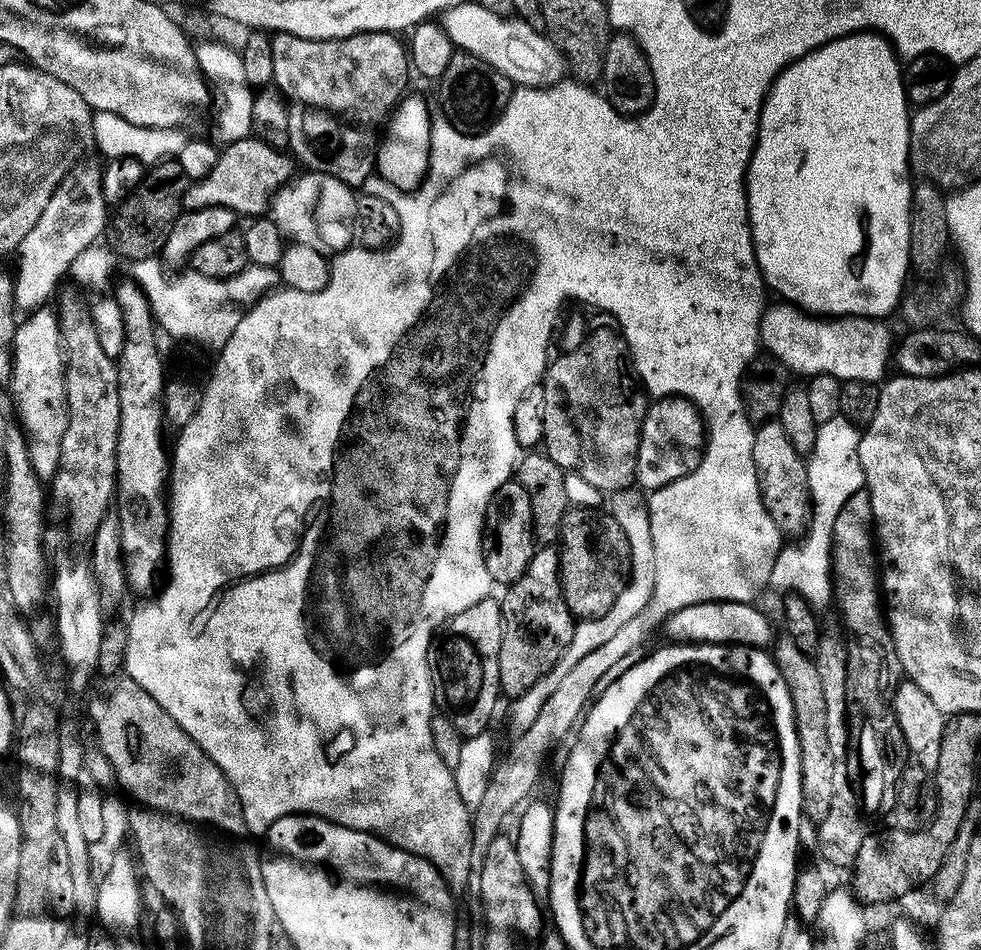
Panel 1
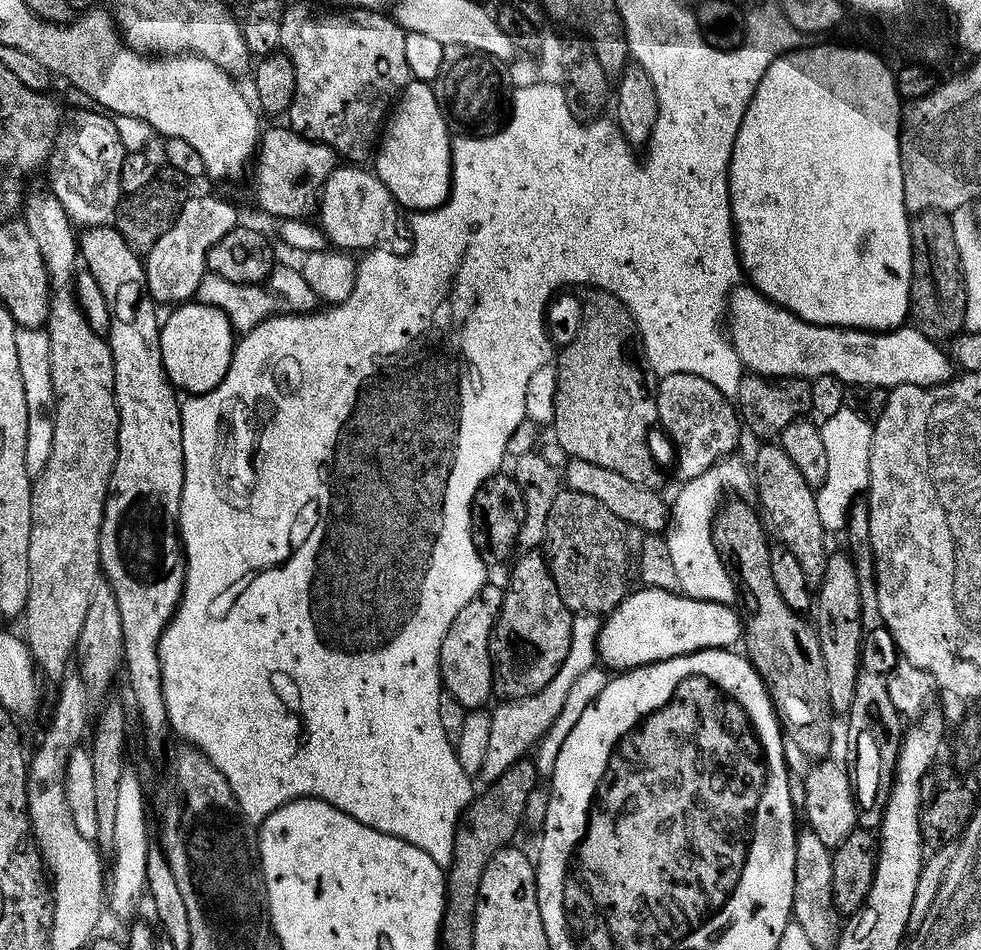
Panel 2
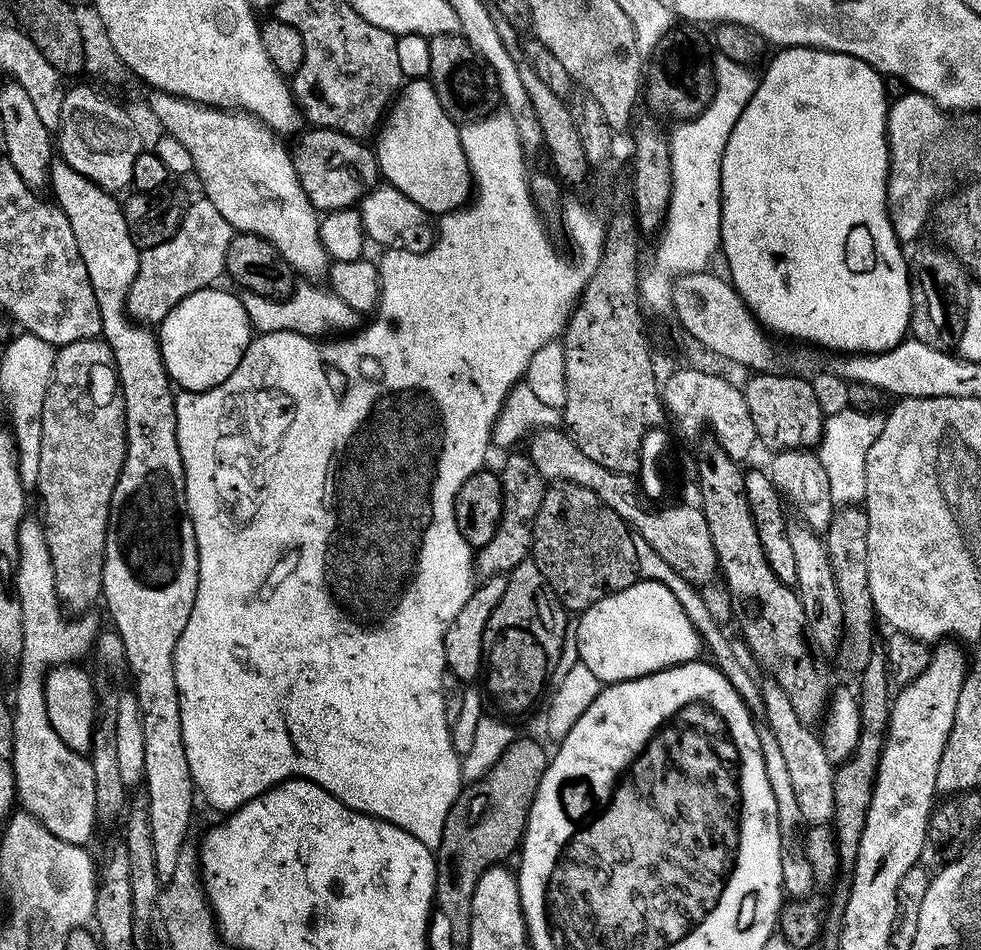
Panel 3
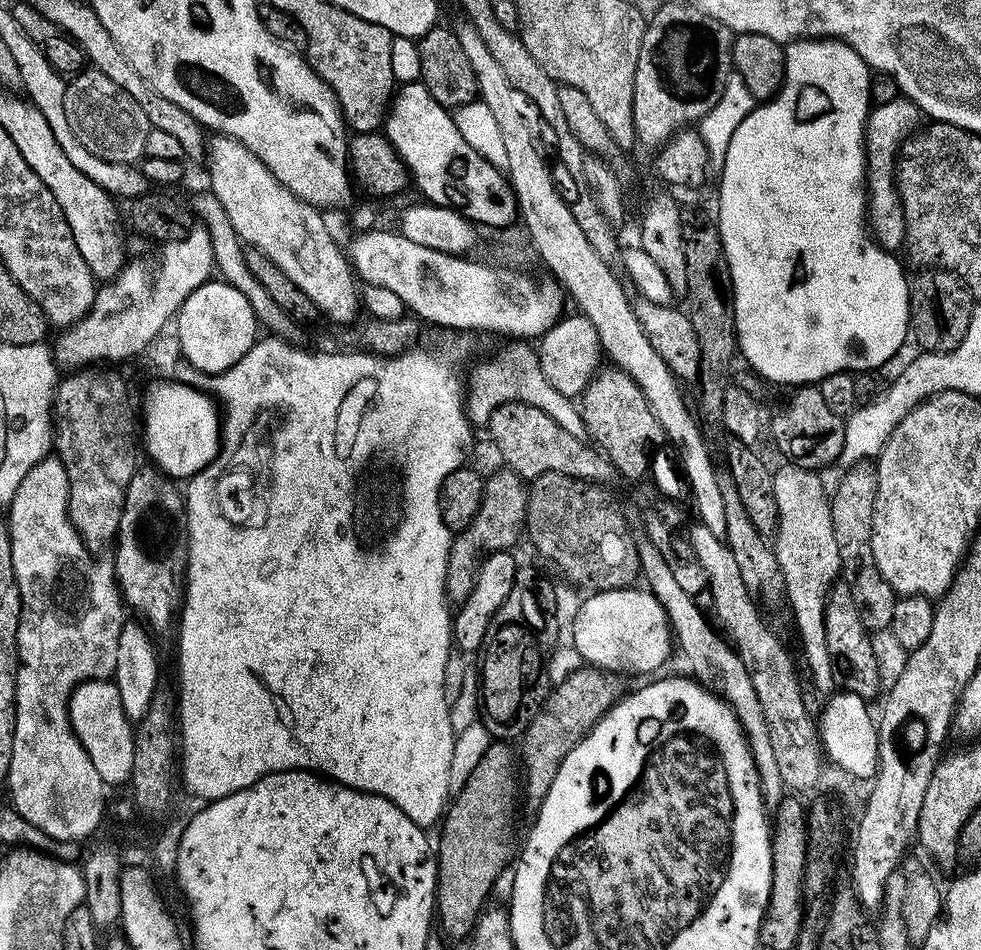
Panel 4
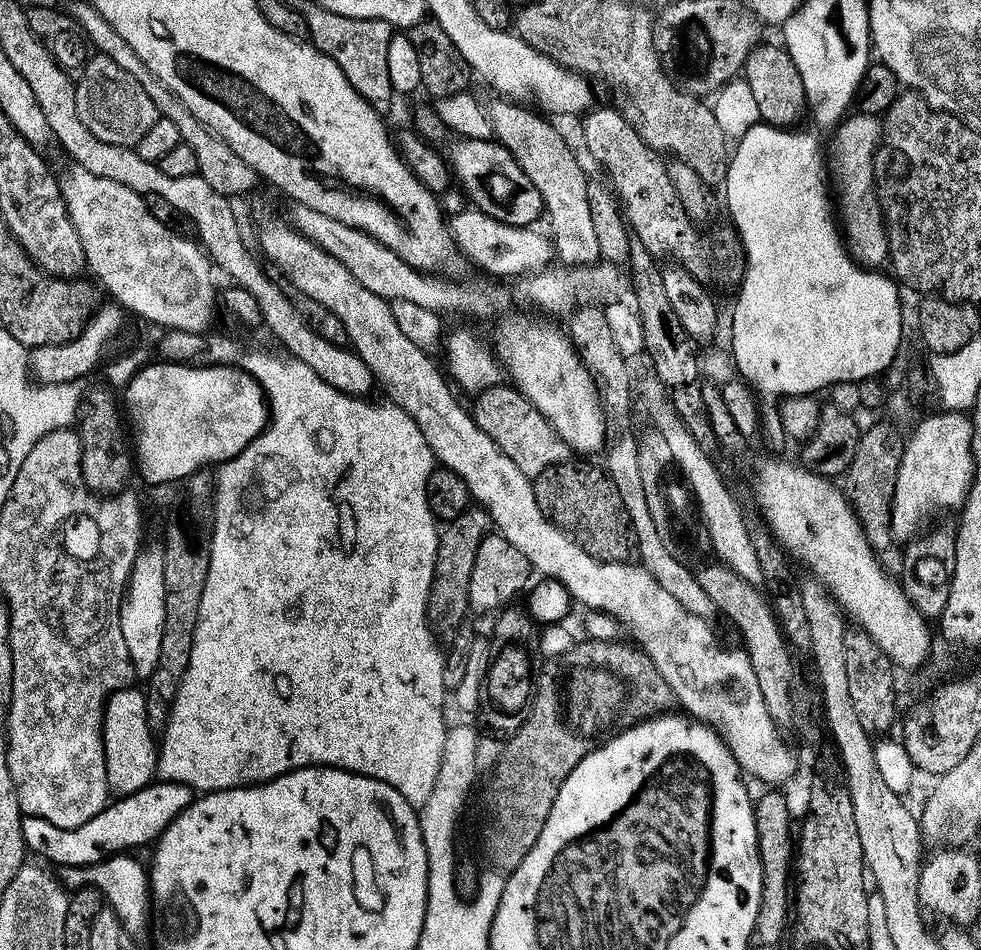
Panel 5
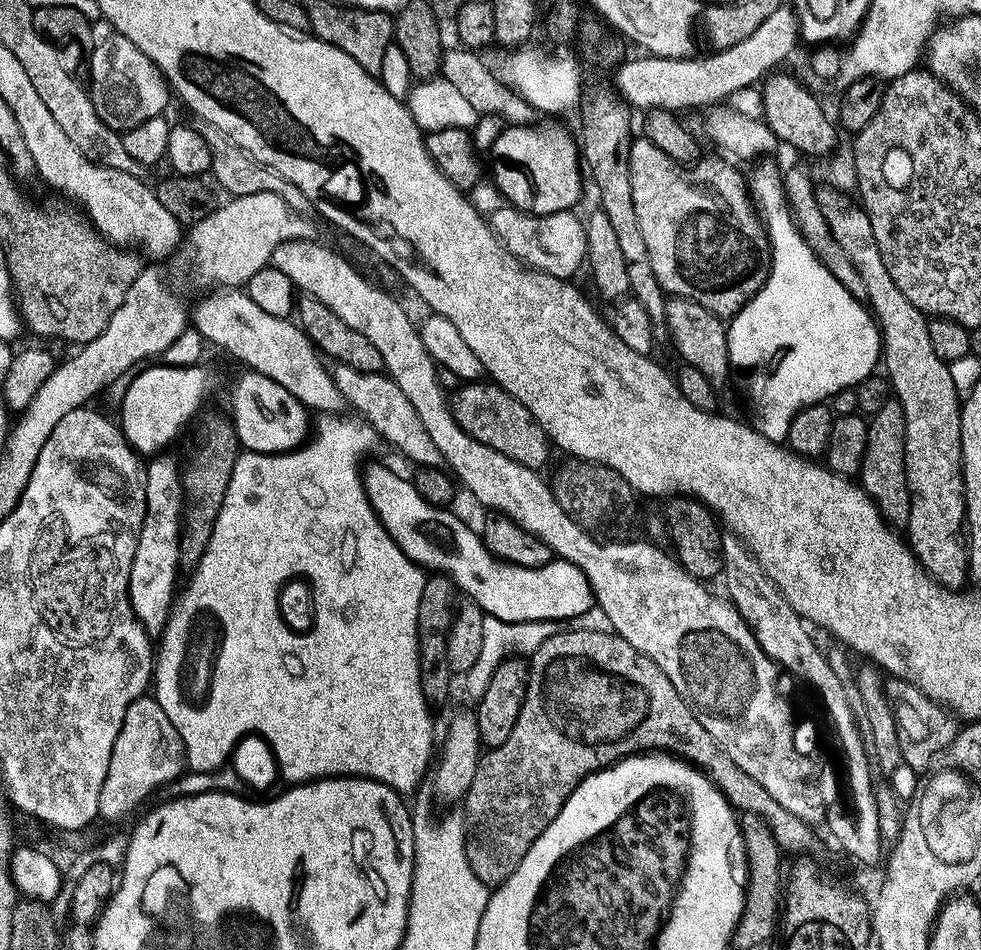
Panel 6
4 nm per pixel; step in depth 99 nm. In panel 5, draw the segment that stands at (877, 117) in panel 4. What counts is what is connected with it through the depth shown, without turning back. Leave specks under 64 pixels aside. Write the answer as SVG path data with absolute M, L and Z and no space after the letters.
M857 111L840 121L833 131L832 156L830 152L830 172L842 187L844 200L844 220L842 216L842 236L845 248L857 264L864 266L872 256L873 265L880 266L888 259L887 230L884 227L884 212L876 191L874 177L874 156L880 142L881 121L875 116L867 116Z

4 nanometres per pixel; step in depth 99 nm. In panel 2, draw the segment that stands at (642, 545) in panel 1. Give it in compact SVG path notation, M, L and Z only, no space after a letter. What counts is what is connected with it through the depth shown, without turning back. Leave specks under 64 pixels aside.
M573 615L570 650L566 654L566 662L558 666L558 674L554 674L554 678L550 678L550 682L546 682L546 686L542 686L538 694L525 700L500 702L495 705L496 709L491 709L489 741L478 773L481 785L493 784L495 780L502 778L502 774L506 774L506 770L510 770L510 766L525 759L529 755L528 751L547 734L548 727L559 718L560 711L563 710L564 703L567 702L568 695L572 692L572 687L583 678L592 663L597 663L597 636L601 623L601 617L598 616Z

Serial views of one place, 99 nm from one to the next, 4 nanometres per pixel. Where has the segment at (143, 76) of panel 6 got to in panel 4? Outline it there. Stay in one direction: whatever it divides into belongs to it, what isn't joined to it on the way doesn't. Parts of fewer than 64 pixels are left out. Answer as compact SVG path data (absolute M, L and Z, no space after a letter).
M86 68L86 71L67 83L65 113L70 128L82 146L96 157L134 164L144 156L146 137L153 126L142 106L102 71Z

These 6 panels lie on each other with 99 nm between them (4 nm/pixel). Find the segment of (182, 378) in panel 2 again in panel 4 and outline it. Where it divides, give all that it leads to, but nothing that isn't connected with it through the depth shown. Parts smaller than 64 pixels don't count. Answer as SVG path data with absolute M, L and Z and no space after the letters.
M211 280L194 290L176 317L183 359L210 376L232 368L256 341L250 337L252 315L246 296L225 280Z

